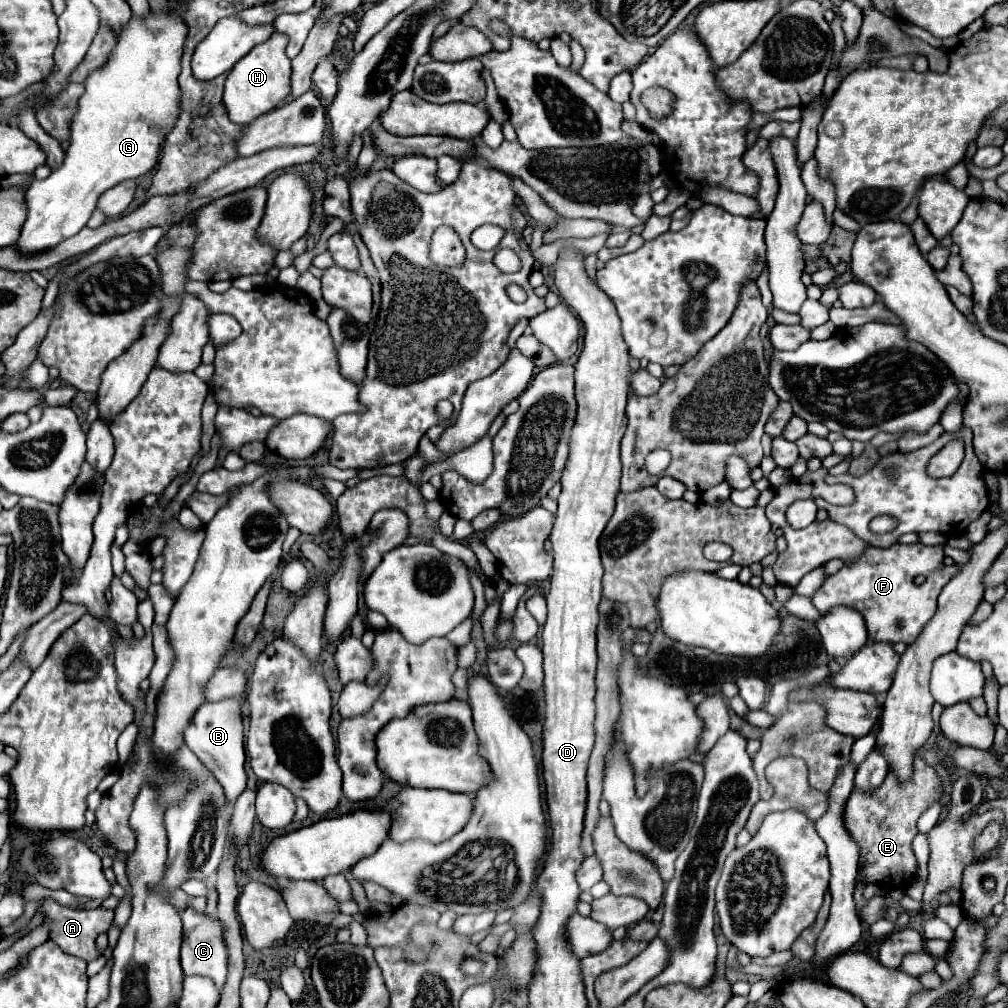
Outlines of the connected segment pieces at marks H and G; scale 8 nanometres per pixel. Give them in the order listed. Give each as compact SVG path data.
M274 32L266 42L254 46L230 70L224 84L224 106L234 124L250 124L252 120L282 106L290 96L290 58L284 52L286 44L288 38Z
M150 12L142 20L132 18L132 22L122 28L116 48L112 50L112 56L106 66L94 70L84 82L86 92L78 102L80 106L76 118L72 118L70 146L66 150L62 166L54 170L46 180L34 180L26 190L26 222L22 224L20 238L16 242L20 254L44 254L66 238L78 234L92 216L102 192L114 188L124 180L134 180L154 168L166 136L164 132L174 126L180 114L180 88L176 78L180 74L180 56L186 34L186 24L180 20L180 16L170 18L170 12Z

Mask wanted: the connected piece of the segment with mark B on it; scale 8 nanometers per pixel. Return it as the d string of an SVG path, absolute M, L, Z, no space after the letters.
M226 698L220 702L204 702L194 714L190 726L184 732L186 746L214 772L218 782L222 784L226 798L230 804L236 802L240 792L246 788L246 772L244 772L244 734L240 722L240 702L234 698Z

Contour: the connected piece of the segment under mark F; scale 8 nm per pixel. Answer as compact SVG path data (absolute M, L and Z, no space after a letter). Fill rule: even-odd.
M920 542L896 544L890 548L868 546L852 566L844 566L826 578L822 588L814 594L812 604L820 614L826 614L832 606L852 606L864 616L870 640L912 644L922 634L926 622L934 616L936 598L944 588L944 582L948 582L958 570L956 564L946 566L942 560L942 546L924 546ZM918 574L926 576L922 586L914 584L914 576Z

